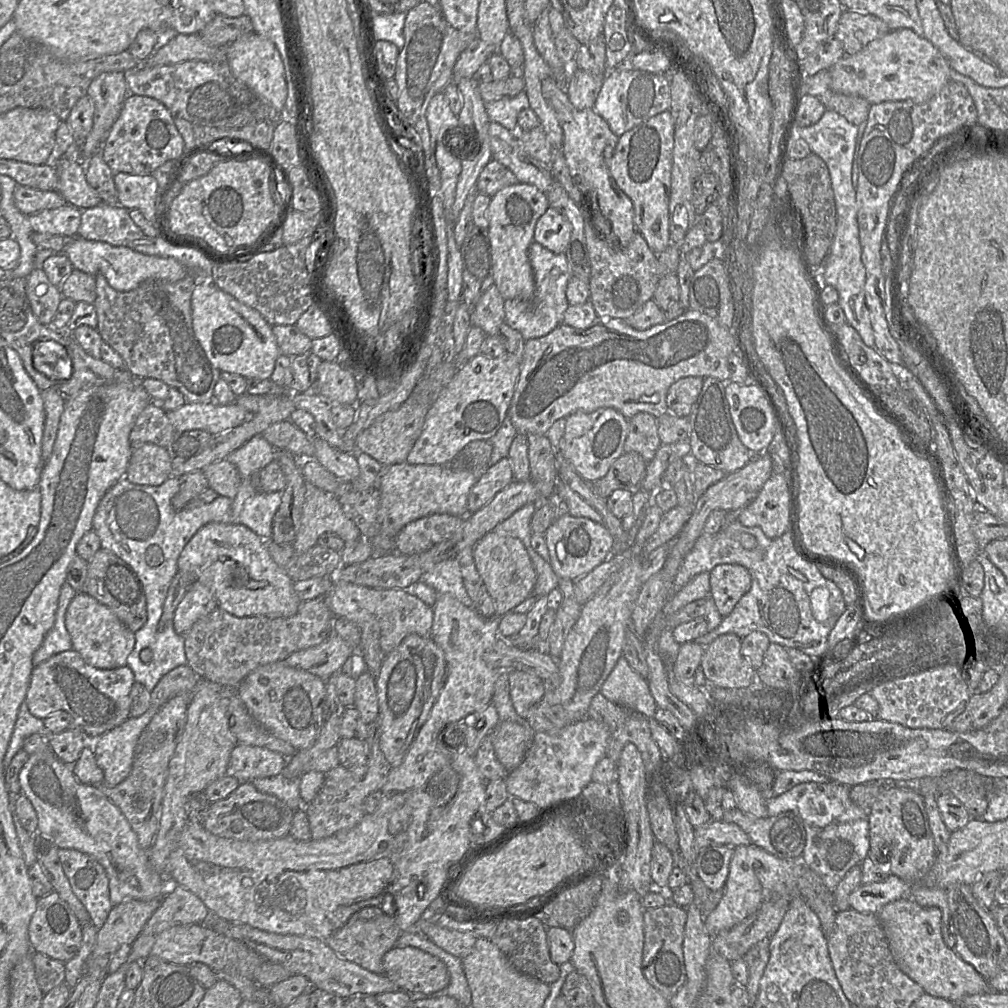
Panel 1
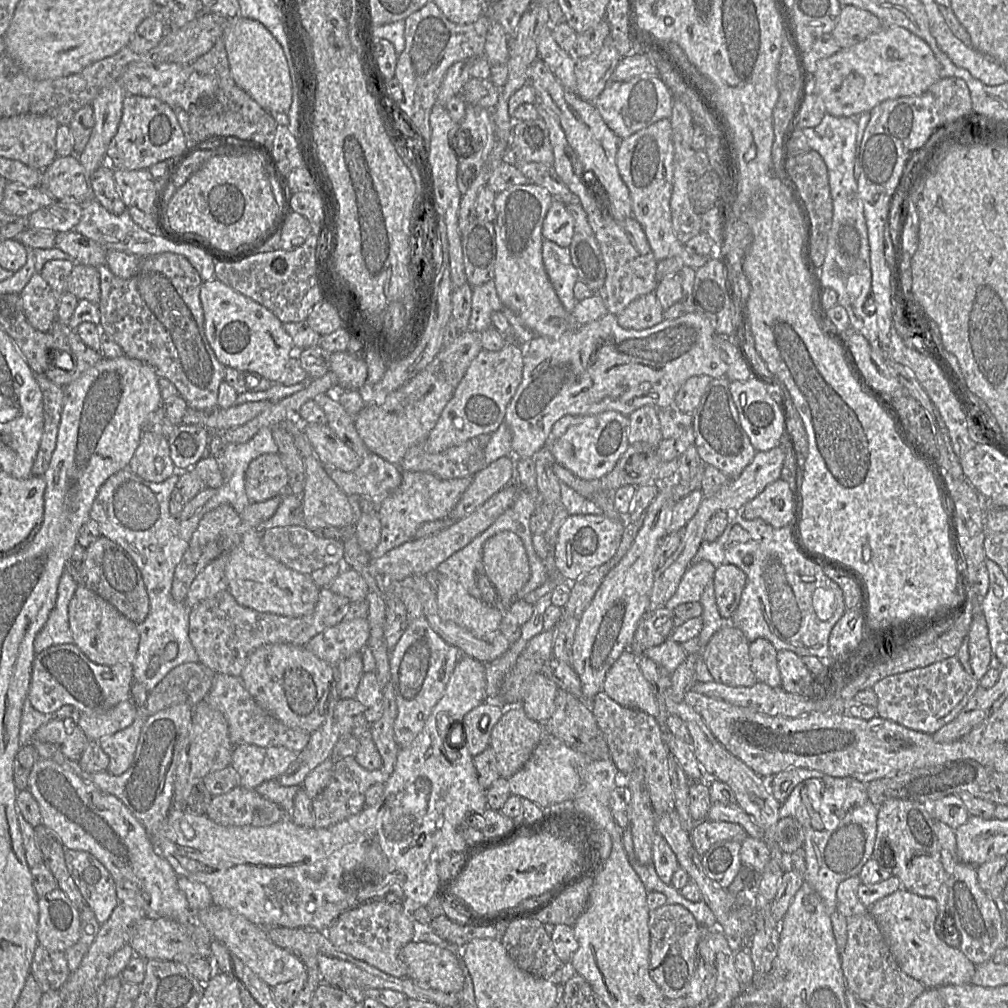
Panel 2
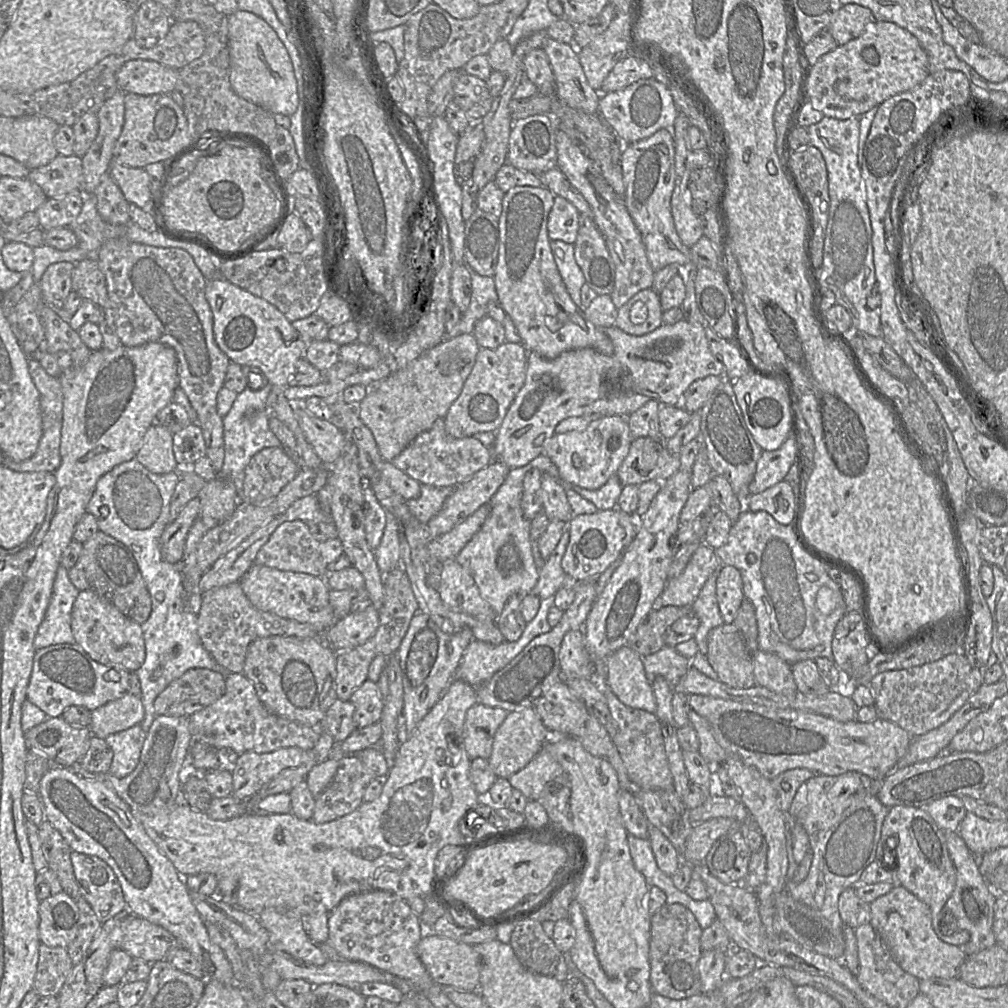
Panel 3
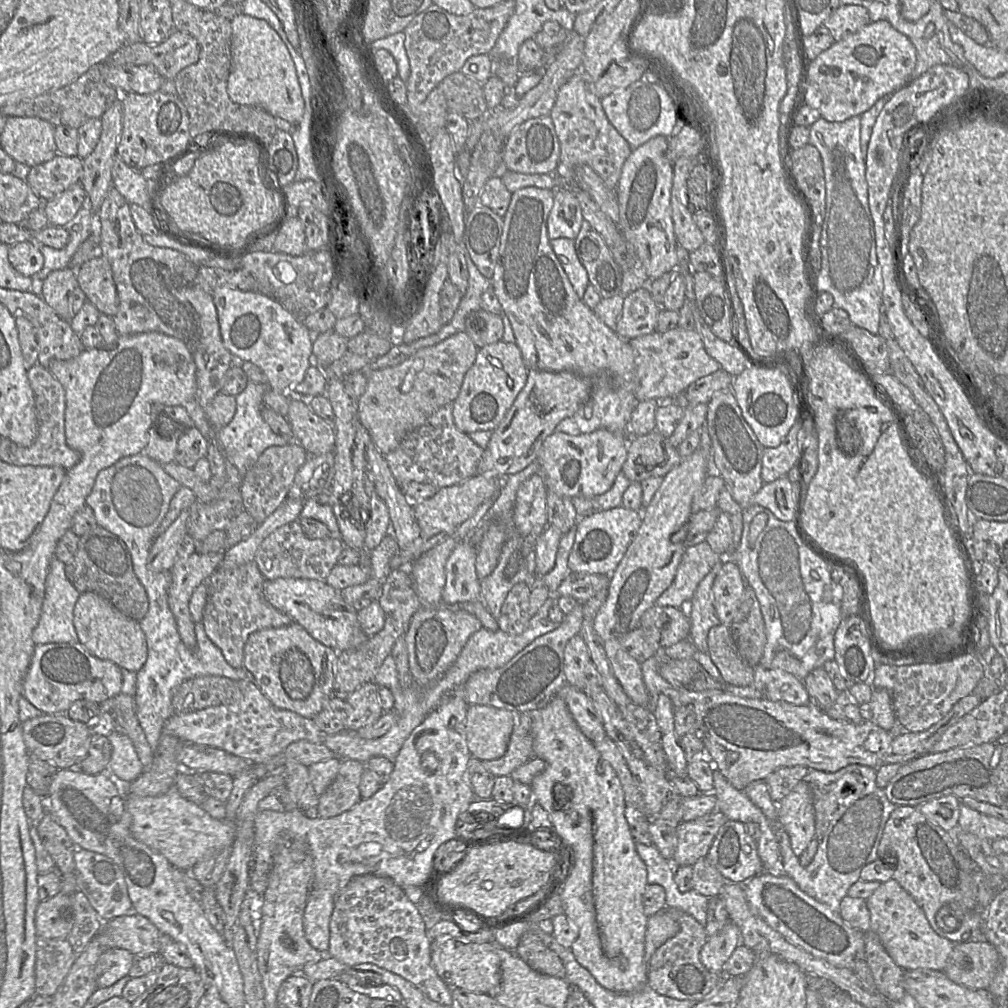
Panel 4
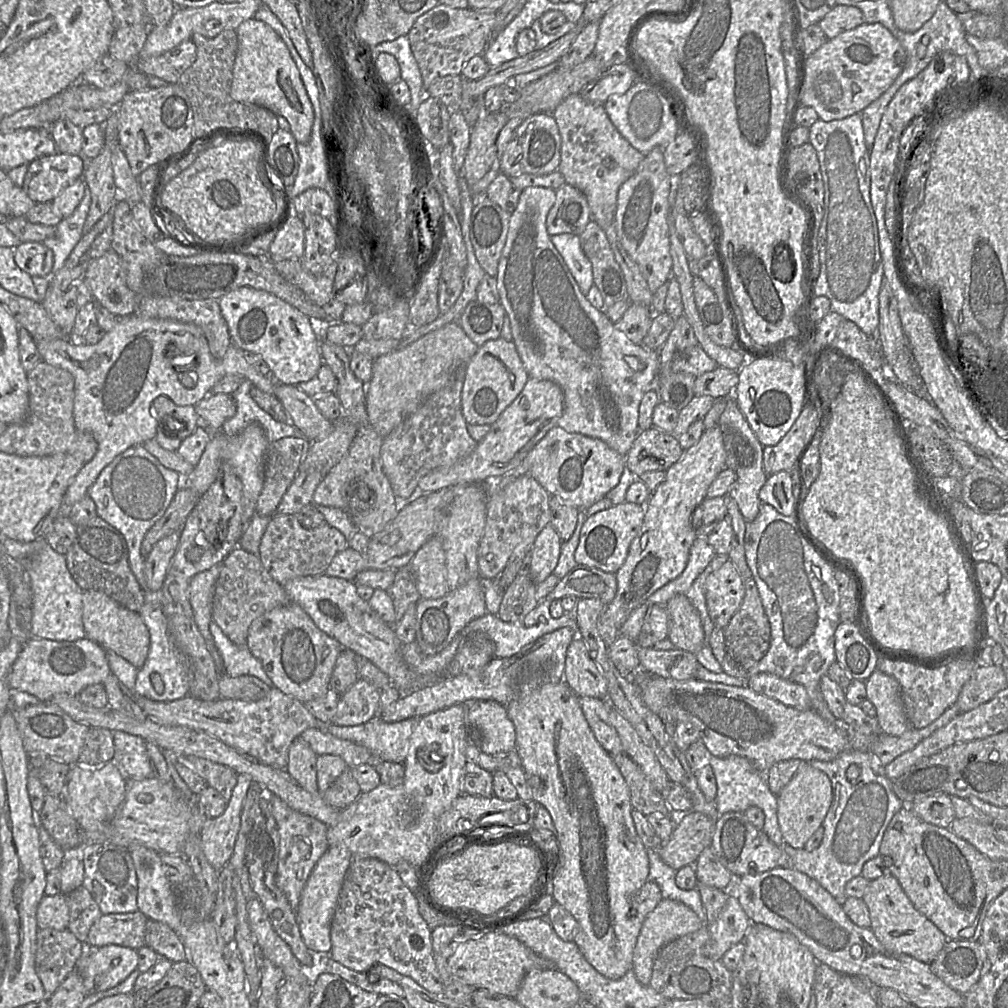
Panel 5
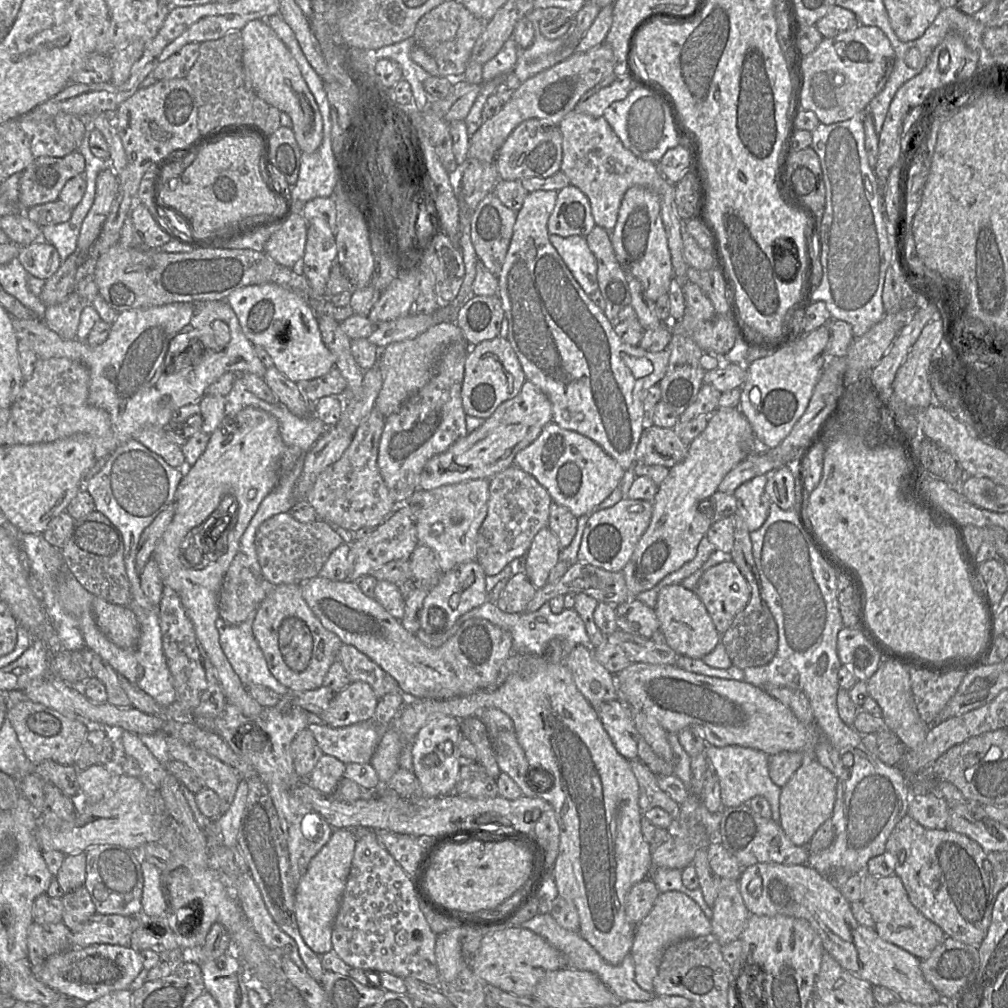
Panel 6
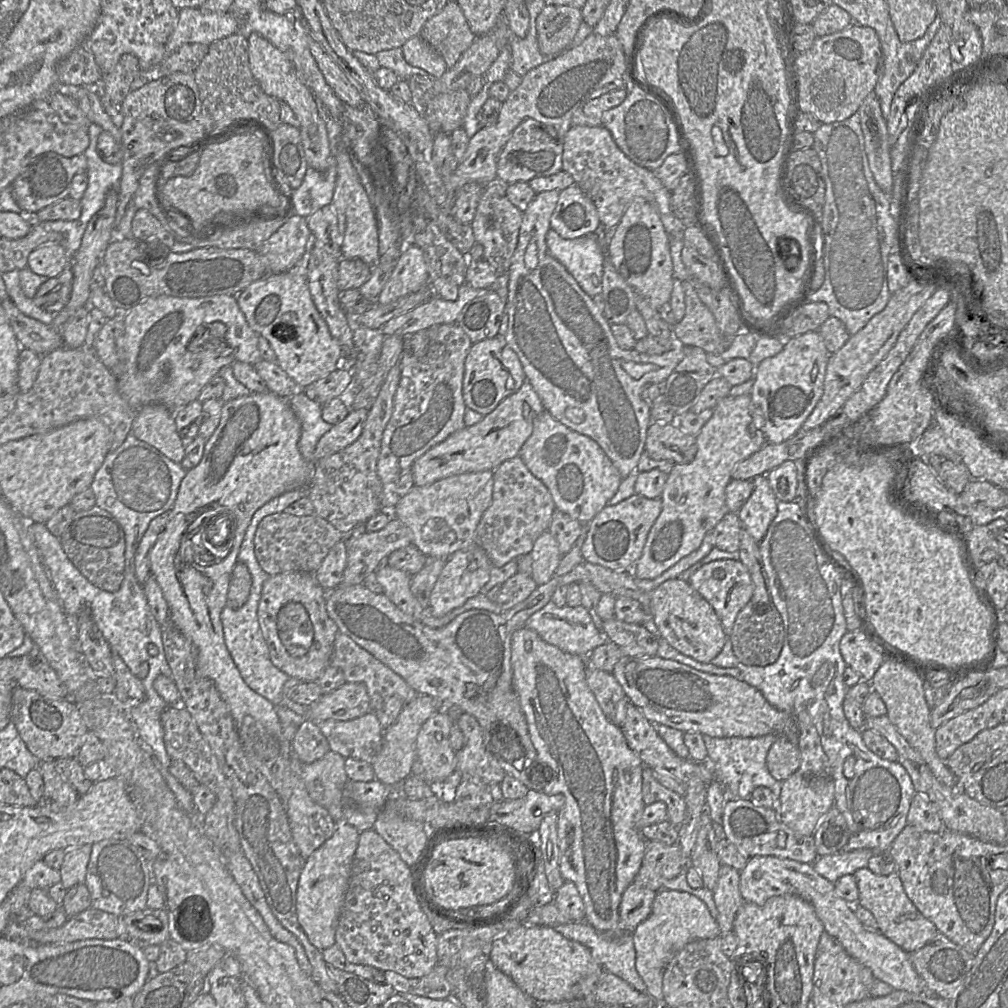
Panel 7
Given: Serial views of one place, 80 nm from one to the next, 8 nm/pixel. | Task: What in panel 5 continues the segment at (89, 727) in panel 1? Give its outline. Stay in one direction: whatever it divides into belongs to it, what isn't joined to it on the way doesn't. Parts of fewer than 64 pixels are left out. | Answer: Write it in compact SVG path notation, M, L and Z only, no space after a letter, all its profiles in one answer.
M30 637L13 663L6 681L11 691L27 692L40 702L49 702L58 694L78 696L89 685L104 684L112 674L106 652L88 638L69 642Z

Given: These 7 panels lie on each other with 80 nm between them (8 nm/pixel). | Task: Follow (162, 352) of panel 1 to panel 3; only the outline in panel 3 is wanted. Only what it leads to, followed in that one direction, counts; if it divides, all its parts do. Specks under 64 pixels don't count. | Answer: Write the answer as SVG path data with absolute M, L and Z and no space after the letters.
M116 238L106 241L94 256L106 280L107 303L103 308L103 318L122 345L136 347L158 342L175 350L179 387L185 392L197 413L206 444L206 456L211 460L219 477L224 461L224 437L223 418L217 412L217 395L224 386L230 359L215 341L213 314L205 297L206 278L191 255L180 248L158 248Z

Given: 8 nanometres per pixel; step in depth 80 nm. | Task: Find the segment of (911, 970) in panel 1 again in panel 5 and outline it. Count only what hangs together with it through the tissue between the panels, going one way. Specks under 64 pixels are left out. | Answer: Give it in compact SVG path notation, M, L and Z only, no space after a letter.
M892 875L869 881L862 899L869 910L870 929L891 955L905 954L930 964L948 941L929 919L915 909L898 880Z

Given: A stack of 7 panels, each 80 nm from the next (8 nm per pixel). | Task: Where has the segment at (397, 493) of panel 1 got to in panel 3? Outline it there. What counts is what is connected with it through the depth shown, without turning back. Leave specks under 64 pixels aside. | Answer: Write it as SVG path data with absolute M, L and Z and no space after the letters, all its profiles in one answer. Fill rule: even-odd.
M421 484L420 495L415 499L406 500L406 505L412 515L426 525L442 509L455 488L456 486L436 487ZM386 511L386 524L381 541L373 551L380 573L384 576L400 566L400 525L396 517Z

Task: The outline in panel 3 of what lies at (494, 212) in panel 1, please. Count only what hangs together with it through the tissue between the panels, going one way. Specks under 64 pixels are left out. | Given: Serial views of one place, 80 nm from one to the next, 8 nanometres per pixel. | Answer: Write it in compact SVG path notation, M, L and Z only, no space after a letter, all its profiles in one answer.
M516 186L505 192L499 217L499 251L493 276L505 313L513 321L522 344L547 359L566 351L592 348L602 354L614 352L603 328L588 321L571 299L550 248L547 222L555 195L547 187Z

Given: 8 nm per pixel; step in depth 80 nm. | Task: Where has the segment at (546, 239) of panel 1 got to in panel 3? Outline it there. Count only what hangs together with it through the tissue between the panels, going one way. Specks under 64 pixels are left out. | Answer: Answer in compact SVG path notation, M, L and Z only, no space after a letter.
M555 195L547 222L549 239L574 244L579 227L579 214L580 212L571 202Z

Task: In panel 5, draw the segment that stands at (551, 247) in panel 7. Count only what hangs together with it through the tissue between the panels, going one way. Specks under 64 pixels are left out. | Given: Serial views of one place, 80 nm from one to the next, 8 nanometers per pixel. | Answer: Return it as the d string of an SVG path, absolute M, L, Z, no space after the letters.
M563 233L550 236L550 240L562 256L582 294L589 292L593 282L592 264L585 255L577 235Z

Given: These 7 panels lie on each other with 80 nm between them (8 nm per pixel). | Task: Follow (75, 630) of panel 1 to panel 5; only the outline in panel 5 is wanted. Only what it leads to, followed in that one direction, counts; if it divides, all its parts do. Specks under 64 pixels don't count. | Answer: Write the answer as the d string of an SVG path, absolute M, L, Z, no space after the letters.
M86 590L83 592L82 621L86 638L99 644L105 651L114 652L140 669L149 651L149 632L141 616L119 605L101 591Z

